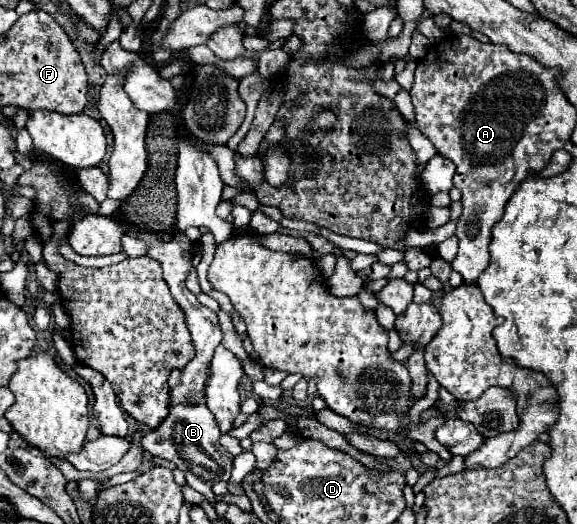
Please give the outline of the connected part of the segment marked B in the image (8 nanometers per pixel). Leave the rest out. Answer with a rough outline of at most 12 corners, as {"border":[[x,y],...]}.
{"border":[[205,399],[171,407],[141,447],[173,461],[205,497],[233,455]]}

